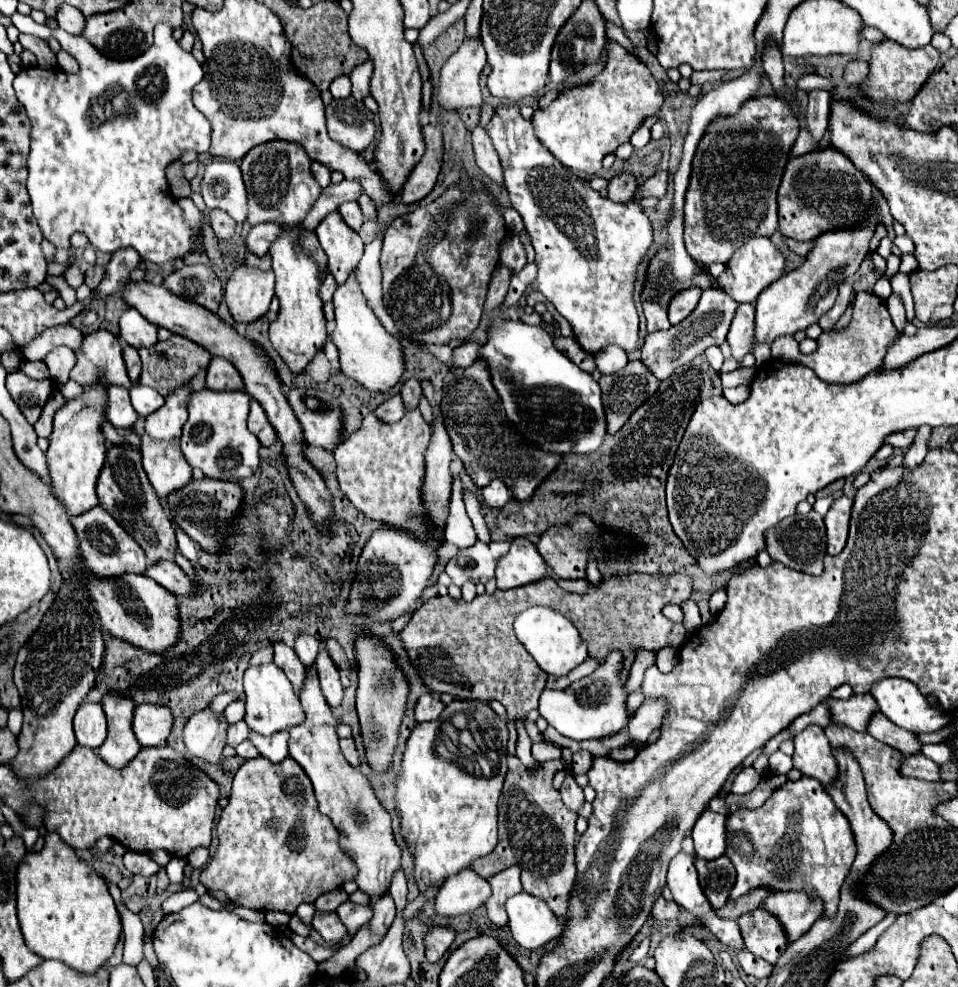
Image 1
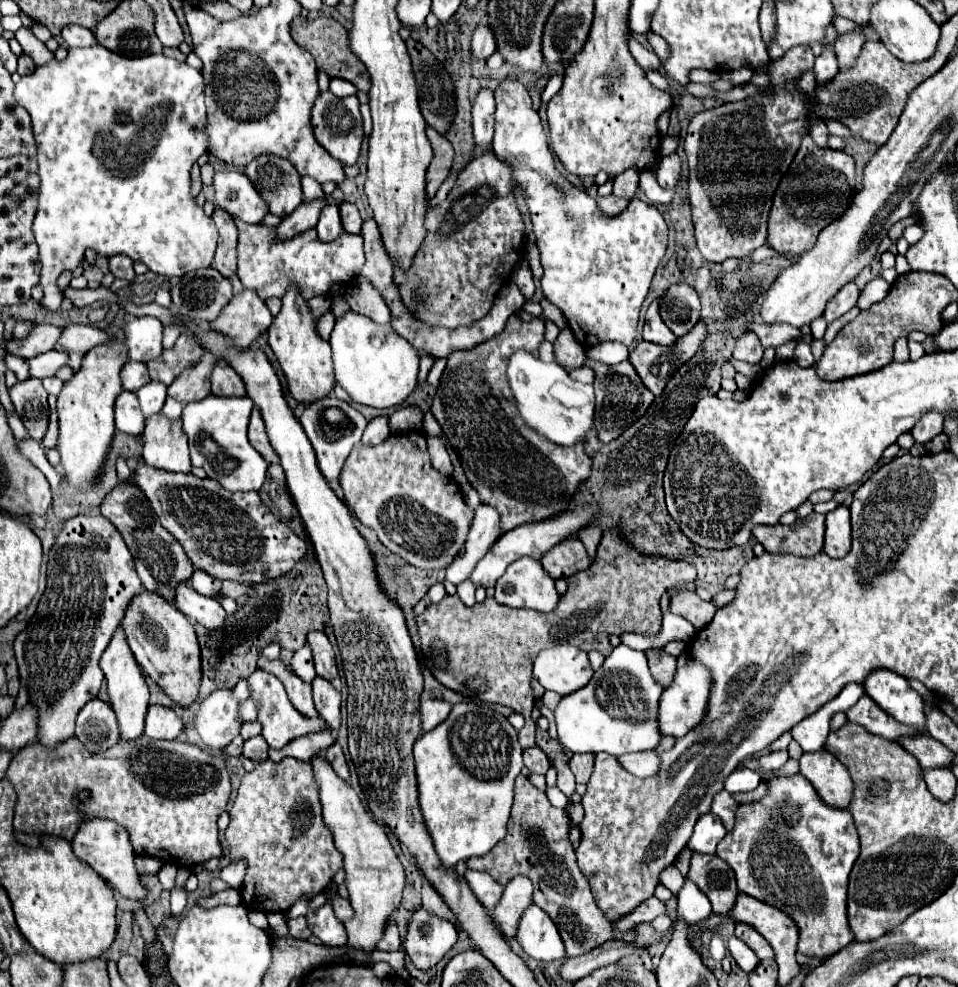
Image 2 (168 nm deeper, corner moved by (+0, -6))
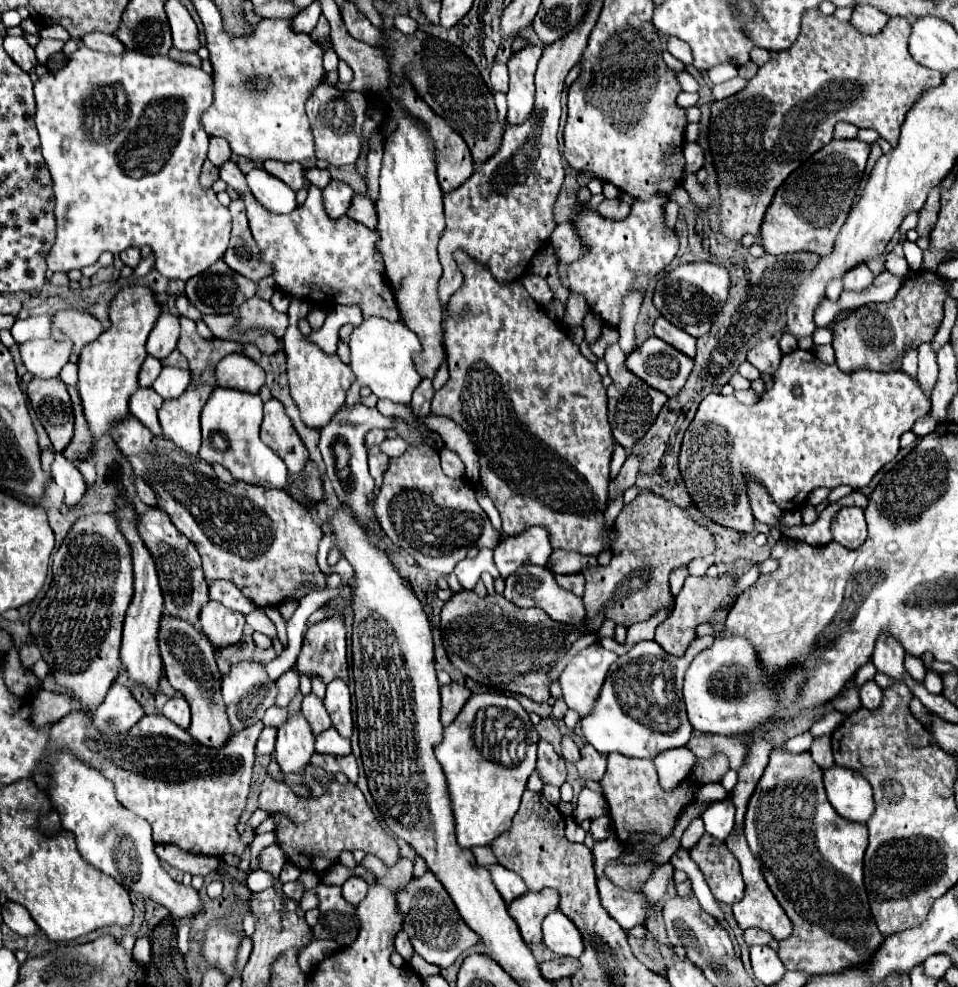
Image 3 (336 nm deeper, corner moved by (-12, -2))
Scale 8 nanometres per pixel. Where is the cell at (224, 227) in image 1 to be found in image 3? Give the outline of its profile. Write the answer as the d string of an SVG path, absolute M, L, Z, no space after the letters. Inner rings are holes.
M240 199L232 201L230 213L232 213L232 239L224 253L226 265L252 281L260 281L262 277L272 275L272 265L260 261L260 249L250 233L244 201Z

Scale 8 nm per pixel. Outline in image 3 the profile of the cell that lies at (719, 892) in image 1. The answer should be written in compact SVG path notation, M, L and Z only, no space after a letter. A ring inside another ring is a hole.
M704 833L700 841L690 849L690 857L704 873L704 879L716 901L732 905L742 899L744 881L740 863L730 853L724 841L716 841L708 833Z

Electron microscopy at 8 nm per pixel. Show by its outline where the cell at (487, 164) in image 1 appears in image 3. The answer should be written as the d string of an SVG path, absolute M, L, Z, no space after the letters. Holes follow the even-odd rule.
M494 61L490 77L492 77L492 91L502 91L502 93L508 91L508 67L506 67L506 63Z

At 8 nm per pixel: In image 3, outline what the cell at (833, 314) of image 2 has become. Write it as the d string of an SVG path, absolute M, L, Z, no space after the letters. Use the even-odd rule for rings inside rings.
M866 263L856 265L856 269L848 269L848 273L844 273L844 289L862 291L872 283L872 279L874 279L874 273Z

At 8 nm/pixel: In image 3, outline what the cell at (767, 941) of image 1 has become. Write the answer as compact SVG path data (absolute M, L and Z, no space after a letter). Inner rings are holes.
M748 929L748 931L744 931L744 941L750 947L752 945L768 945L772 941L772 935L762 929Z

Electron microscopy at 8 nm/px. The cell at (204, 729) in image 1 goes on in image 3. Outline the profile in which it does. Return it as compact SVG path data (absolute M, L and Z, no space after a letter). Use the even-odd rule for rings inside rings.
M242 661L242 663L232 665L230 673L222 677L222 695L224 695L224 703L226 703L226 709L228 709L228 719L232 723L232 729L242 731L242 729L254 725L258 719L262 719L264 711L274 705L274 701L276 701L276 681L268 679L264 663L260 663L260 661Z

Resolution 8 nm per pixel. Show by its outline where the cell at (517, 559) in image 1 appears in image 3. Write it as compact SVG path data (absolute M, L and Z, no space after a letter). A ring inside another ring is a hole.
M530 565L530 567L520 567L516 573L512 573L510 577L506 577L506 589L504 589L504 597L512 603L516 603L518 607L540 607L544 609L554 621L560 623L568 623L568 625L576 625L576 629L586 631L584 619L586 619L586 609L580 597L576 597L570 591L564 591L562 587L558 587L554 575L546 569L546 567L538 567L538 565Z

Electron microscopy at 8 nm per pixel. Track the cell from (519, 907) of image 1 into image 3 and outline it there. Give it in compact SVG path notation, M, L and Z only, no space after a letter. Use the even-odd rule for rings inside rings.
M554 911L544 919L542 933L544 933L544 945L556 955L578 959L584 951L584 941L580 937L580 931L560 911Z

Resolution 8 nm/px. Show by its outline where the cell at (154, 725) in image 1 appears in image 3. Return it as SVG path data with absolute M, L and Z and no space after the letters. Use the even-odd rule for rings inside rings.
M182 695L168 699L166 705L162 707L162 715L168 717L170 721L174 721L182 729L188 729L188 725L190 725L190 707Z

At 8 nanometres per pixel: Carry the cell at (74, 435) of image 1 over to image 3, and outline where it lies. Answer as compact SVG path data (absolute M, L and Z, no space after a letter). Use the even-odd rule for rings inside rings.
M128 285L120 289L108 305L110 327L92 343L88 343L78 361L78 391L82 397L88 427L96 439L110 429L110 425L128 415L128 399L140 387L138 371L146 359L146 339L160 317L162 307L158 295L142 285Z

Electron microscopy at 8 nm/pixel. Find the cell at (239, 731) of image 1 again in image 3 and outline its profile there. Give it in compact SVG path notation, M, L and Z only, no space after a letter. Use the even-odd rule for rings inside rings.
M270 707L264 715L264 725L270 725L270 727L280 727L284 721L288 719L288 711L284 707Z

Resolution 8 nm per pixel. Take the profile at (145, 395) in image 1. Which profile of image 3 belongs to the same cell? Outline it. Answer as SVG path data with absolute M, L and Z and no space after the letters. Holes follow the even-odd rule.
M162 367L162 373L154 381L152 389L164 397L164 399L174 399L184 393L184 389L190 385L192 377L188 369L176 369L176 367Z

